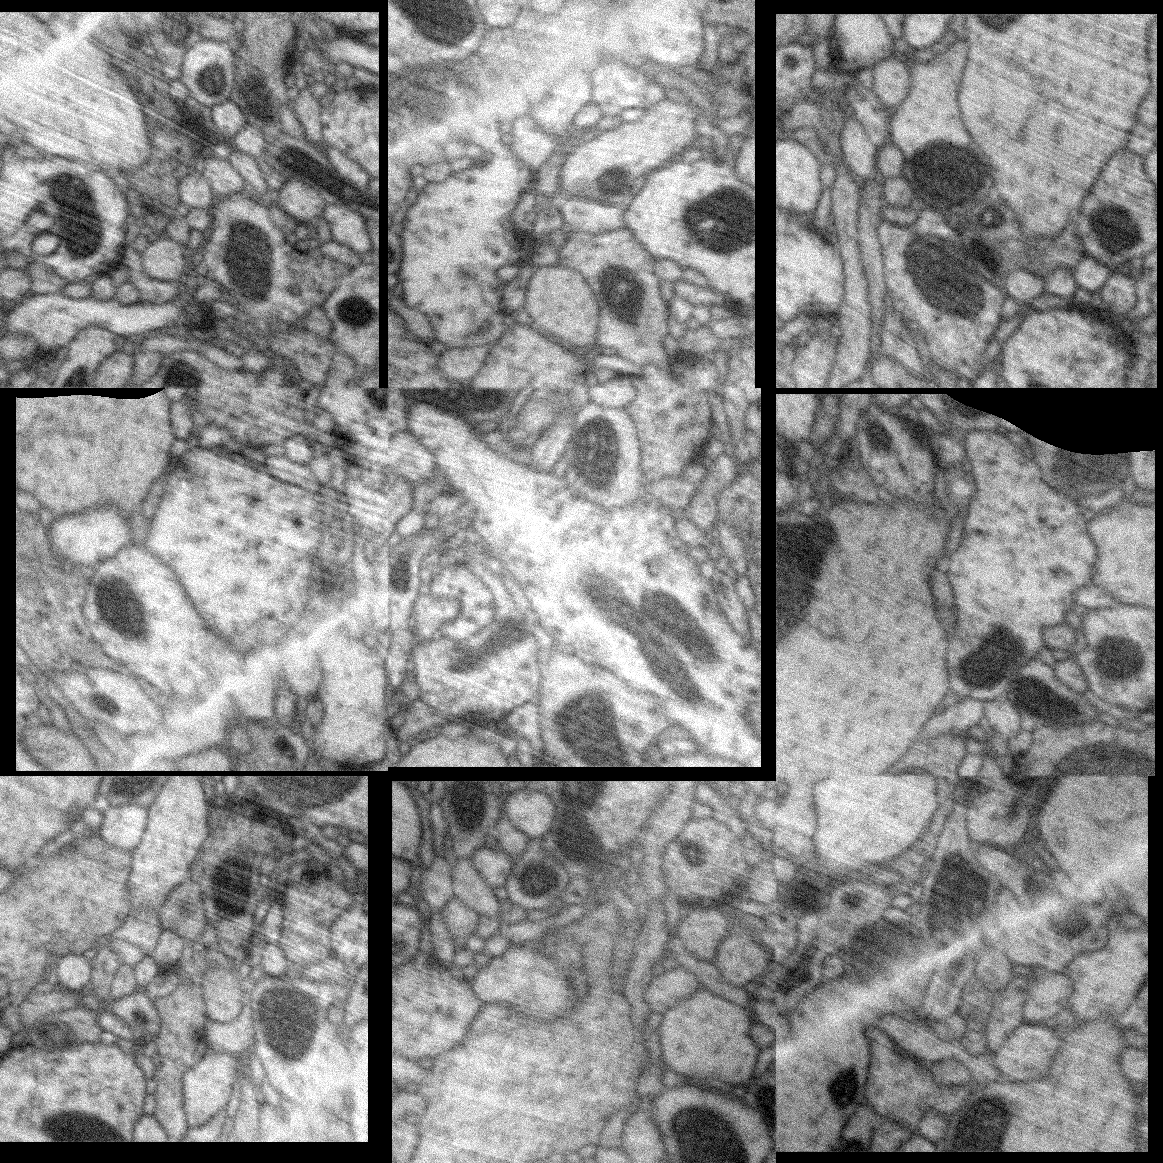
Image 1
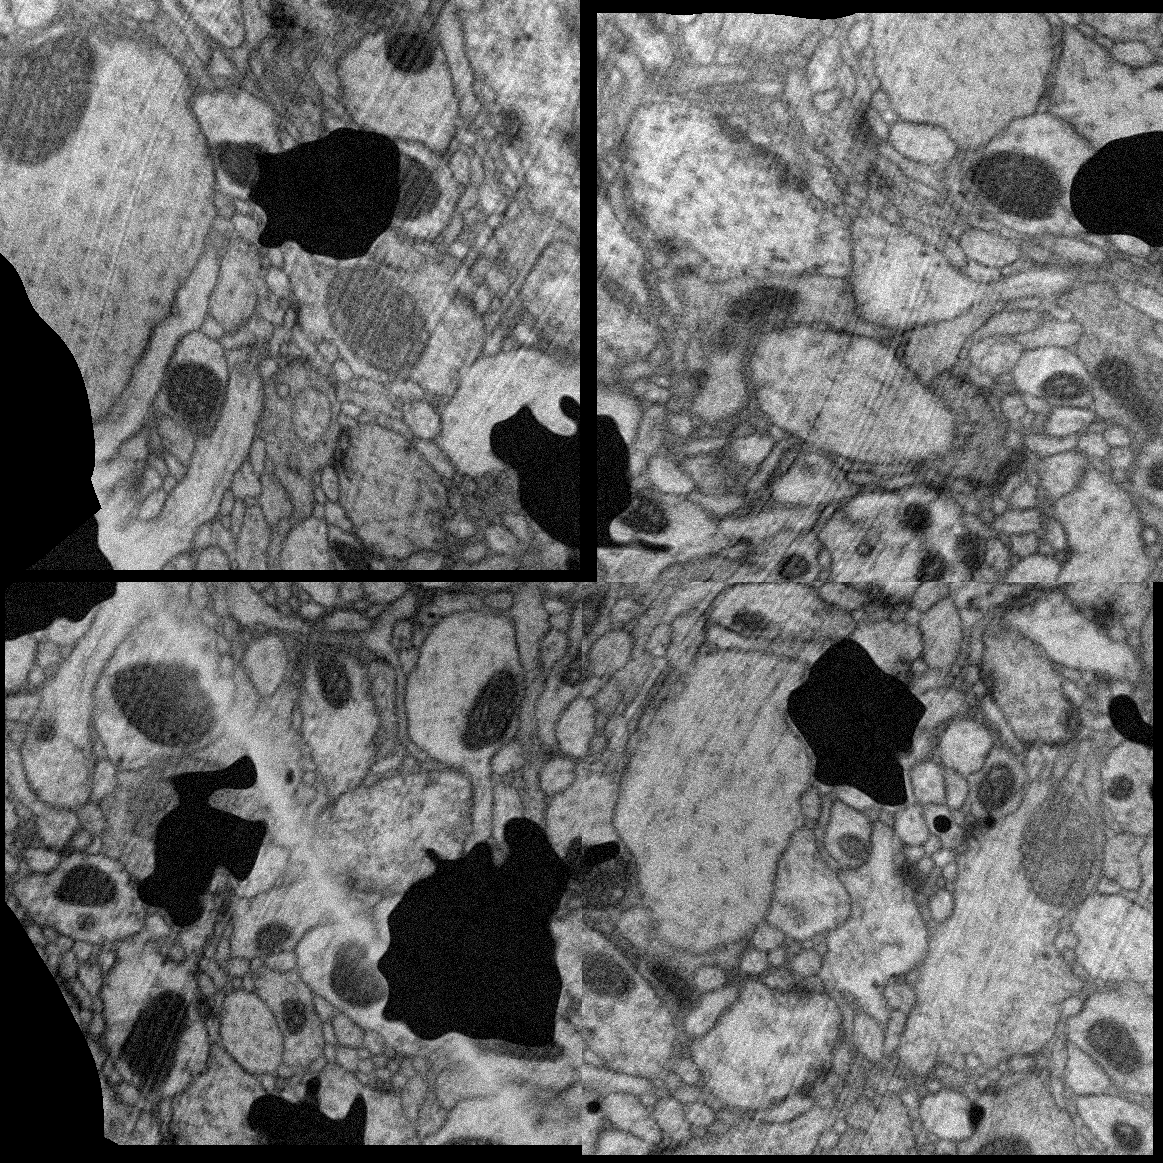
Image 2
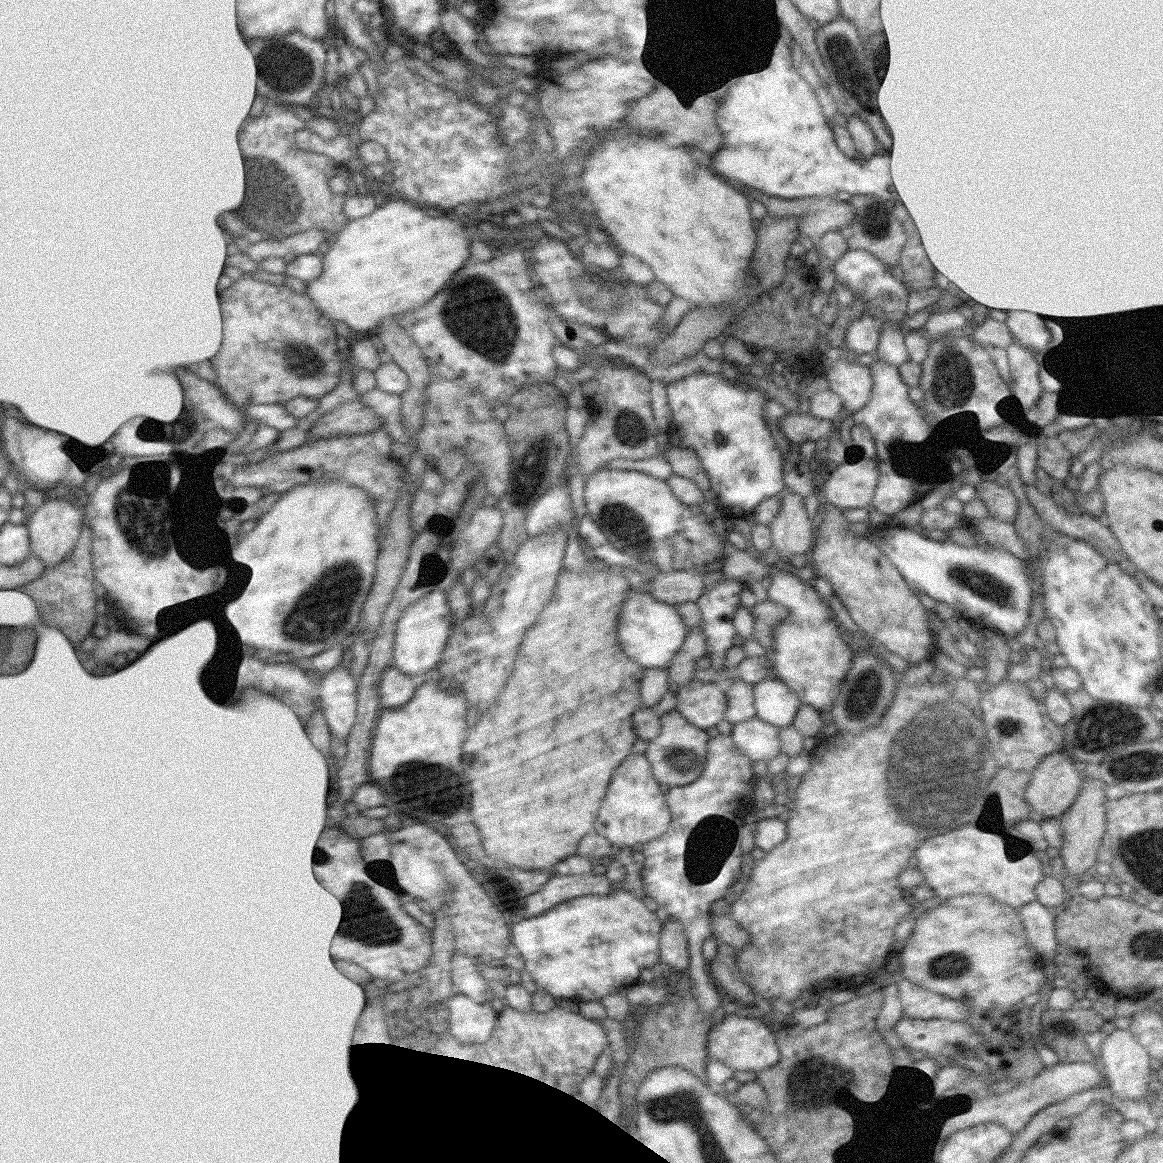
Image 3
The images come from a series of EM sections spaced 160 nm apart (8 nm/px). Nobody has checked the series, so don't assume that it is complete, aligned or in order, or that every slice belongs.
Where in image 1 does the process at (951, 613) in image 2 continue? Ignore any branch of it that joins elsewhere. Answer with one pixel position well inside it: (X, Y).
(470, 805)

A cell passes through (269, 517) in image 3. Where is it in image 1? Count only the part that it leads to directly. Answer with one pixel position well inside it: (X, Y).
(818, 1072)

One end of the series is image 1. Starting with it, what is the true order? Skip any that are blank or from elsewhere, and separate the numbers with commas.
1, 2, 3

